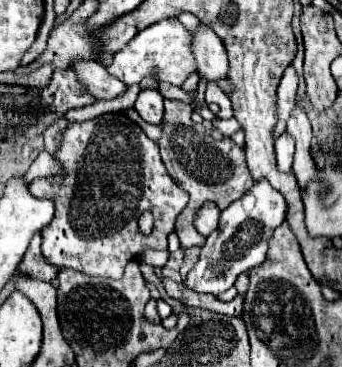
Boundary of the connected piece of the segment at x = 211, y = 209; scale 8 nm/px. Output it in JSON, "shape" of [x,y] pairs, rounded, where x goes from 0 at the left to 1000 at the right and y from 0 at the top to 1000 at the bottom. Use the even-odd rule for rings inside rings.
{"shape":[[[599,550],[570,583],[570,621],[582,638],[611,643],[640,605],[640,567],[629,550]]]}

